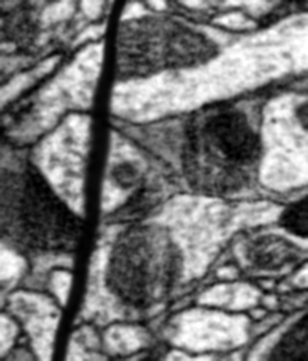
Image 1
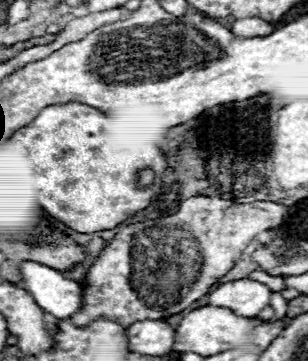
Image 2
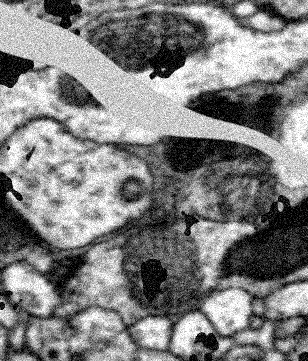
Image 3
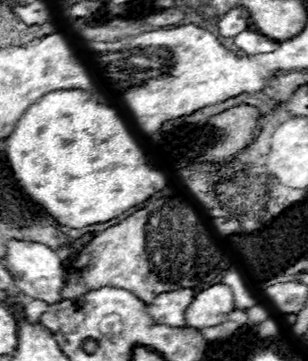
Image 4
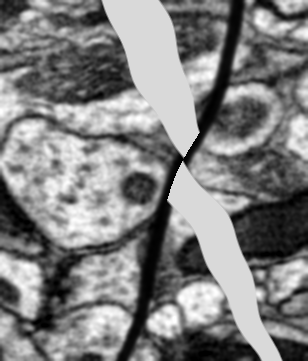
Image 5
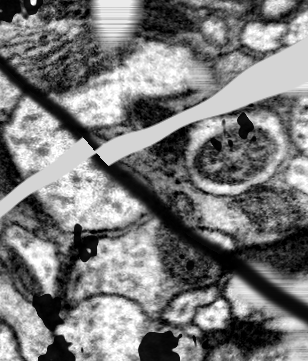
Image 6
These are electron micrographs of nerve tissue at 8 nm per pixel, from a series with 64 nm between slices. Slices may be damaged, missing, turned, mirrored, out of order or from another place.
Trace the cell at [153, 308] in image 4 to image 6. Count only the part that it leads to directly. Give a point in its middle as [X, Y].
[180, 313]

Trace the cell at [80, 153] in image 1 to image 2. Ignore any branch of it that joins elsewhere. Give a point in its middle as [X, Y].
[82, 168]

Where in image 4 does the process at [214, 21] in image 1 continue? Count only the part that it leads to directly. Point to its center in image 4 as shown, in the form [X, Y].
[252, 43]

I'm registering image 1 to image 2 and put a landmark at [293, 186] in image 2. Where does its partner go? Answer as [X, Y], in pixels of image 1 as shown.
[280, 184]

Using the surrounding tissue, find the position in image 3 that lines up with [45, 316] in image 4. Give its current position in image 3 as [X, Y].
[33, 330]

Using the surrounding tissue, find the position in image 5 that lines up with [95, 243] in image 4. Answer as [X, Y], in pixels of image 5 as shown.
[87, 265]

